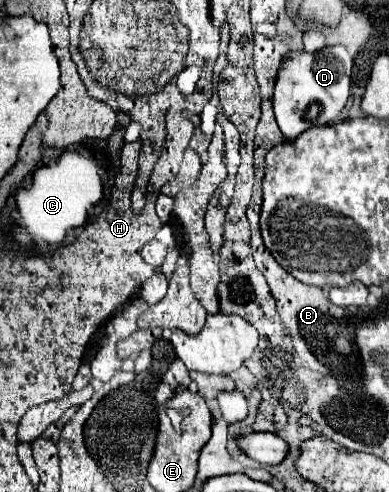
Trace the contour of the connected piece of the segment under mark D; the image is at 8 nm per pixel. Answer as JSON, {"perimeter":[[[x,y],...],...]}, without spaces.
{"perimeter":[[[342,45],[326,47],[316,53],[294,51],[282,65],[274,89],[274,115],[284,137],[292,141],[310,127],[332,123],[350,97],[350,73],[352,57]]]}

